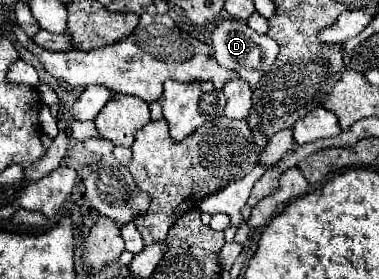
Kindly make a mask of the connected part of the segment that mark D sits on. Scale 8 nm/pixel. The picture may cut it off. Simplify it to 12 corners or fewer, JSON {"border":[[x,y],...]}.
{"border":[[233,17],[215,21],[219,65],[255,87],[279,45]]}

